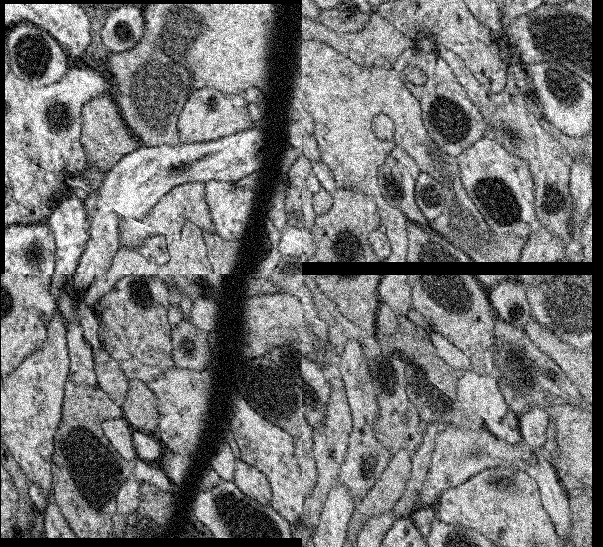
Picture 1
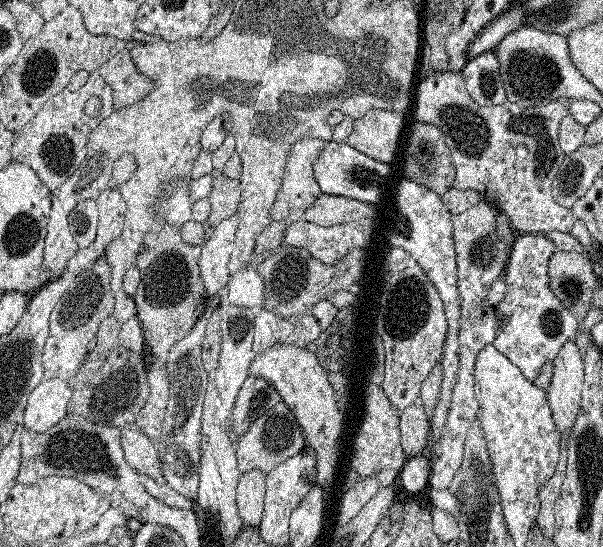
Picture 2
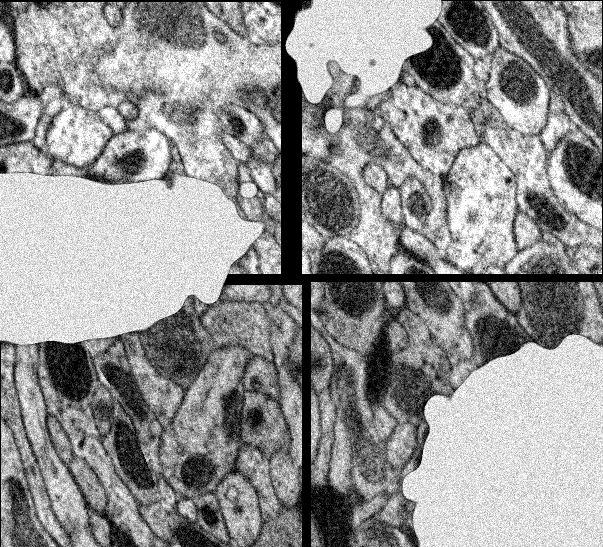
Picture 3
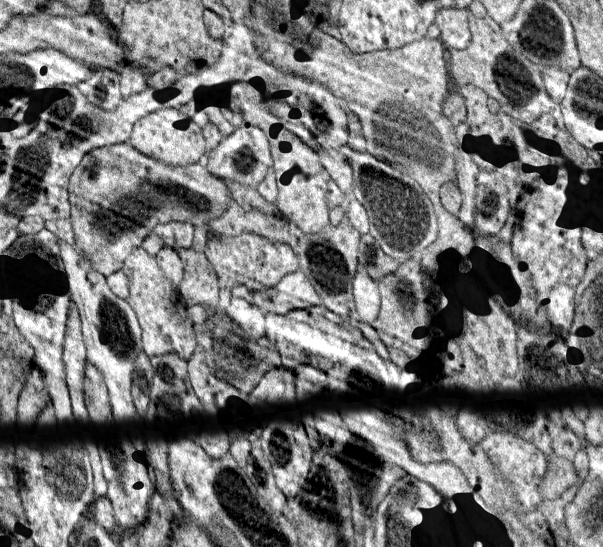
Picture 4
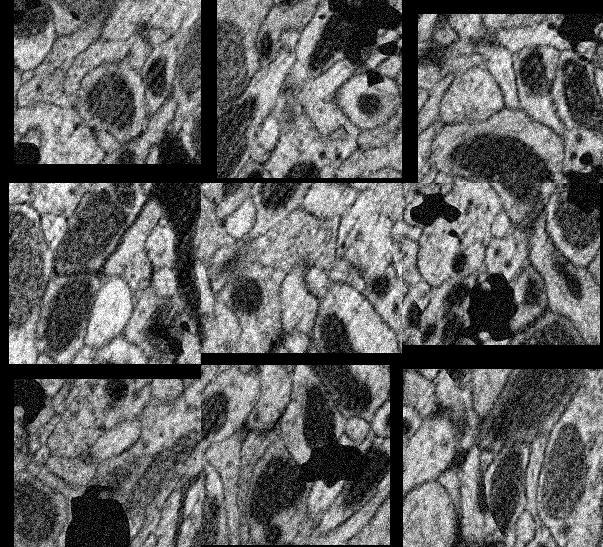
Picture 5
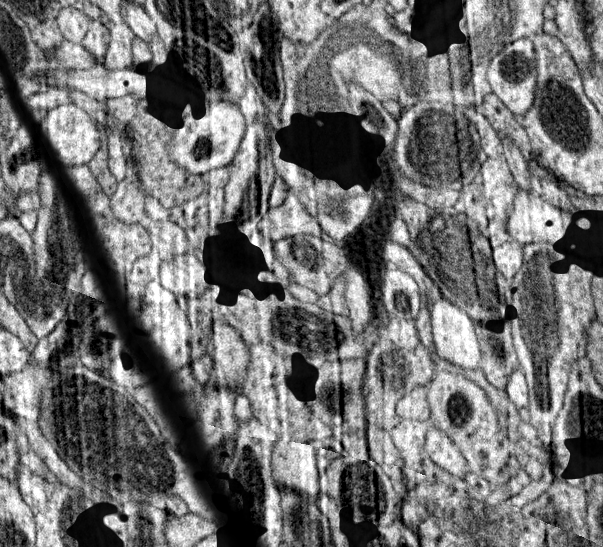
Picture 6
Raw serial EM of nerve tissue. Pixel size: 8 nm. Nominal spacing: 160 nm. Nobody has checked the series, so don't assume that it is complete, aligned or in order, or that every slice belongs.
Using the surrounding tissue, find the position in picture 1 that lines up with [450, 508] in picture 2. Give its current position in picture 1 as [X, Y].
[117, 487]

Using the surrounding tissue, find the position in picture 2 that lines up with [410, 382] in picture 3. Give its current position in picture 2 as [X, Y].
[122, 379]

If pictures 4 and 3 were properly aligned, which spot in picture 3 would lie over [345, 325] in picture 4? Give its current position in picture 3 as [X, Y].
[279, 314]

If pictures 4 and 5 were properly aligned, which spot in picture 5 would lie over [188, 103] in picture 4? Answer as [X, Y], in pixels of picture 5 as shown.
[438, 73]

